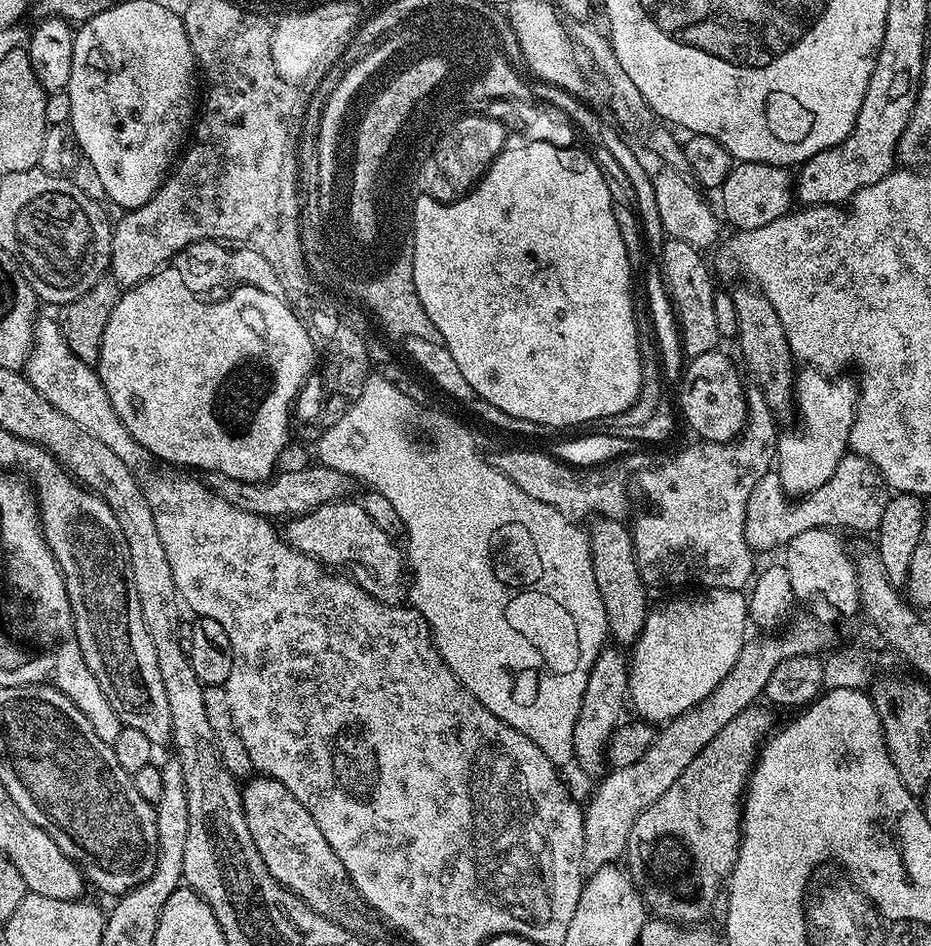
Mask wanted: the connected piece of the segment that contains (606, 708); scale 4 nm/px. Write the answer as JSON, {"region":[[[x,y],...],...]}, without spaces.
{"region":[[[605,646],[598,658],[594,658],[594,666],[590,666],[590,678],[586,678],[586,694],[582,694],[578,722],[574,722],[574,760],[588,772],[596,772],[600,767],[605,767],[608,740],[622,723],[620,715],[624,712],[624,704],[626,708],[629,663],[623,647]]]}

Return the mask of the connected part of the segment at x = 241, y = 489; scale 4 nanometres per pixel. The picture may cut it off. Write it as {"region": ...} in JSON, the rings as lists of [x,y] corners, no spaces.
{"region":[[[310,466],[306,470],[290,470],[279,472],[258,482],[242,482],[229,476],[213,475],[210,480],[212,491],[217,492],[230,506],[238,506],[238,510],[246,510],[246,514],[258,514],[269,518],[284,516],[305,516],[307,512],[318,510],[318,506],[335,504],[341,499],[345,481],[338,470],[330,470],[323,466]]]}

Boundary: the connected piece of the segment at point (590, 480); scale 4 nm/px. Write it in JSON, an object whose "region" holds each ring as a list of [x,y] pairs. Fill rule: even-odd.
{"region":[[[512,448],[509,452],[494,453],[490,456],[490,462],[499,472],[504,472],[506,478],[518,486],[518,490],[530,494],[530,498],[538,498],[538,502],[546,502],[546,506],[554,506],[554,510],[561,512],[567,520],[584,522],[597,516],[605,516],[610,520],[625,519],[628,512],[628,492],[624,489],[627,459],[616,459],[599,467],[582,468],[564,464],[547,451],[544,452]]]}

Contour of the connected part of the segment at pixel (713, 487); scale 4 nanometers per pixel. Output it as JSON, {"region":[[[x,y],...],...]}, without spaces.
{"region":[[[752,386],[747,389],[746,399],[748,402],[748,420],[744,423],[744,431],[736,437],[735,440],[729,440],[726,444],[709,444],[707,442],[695,442],[689,448],[681,450],[677,456],[669,458],[665,464],[660,464],[657,468],[648,468],[640,476],[640,488],[644,491],[646,499],[652,503],[653,512],[648,512],[645,516],[640,516],[636,520],[636,525],[631,525],[632,545],[634,546],[634,554],[636,555],[636,565],[640,571],[640,577],[644,580],[645,585],[649,589],[655,588],[680,588],[683,584],[700,584],[701,589],[705,588],[730,588],[733,590],[743,589],[744,583],[752,576],[752,559],[754,553],[752,548],[746,542],[746,534],[744,527],[746,526],[746,502],[750,498],[750,493],[754,491],[754,485],[758,483],[758,478],[762,478],[762,474],[773,471],[774,461],[776,459],[776,442],[778,439],[778,431],[776,432],[777,415],[772,413],[770,408],[766,406],[766,402],[762,398],[759,388]]]}

